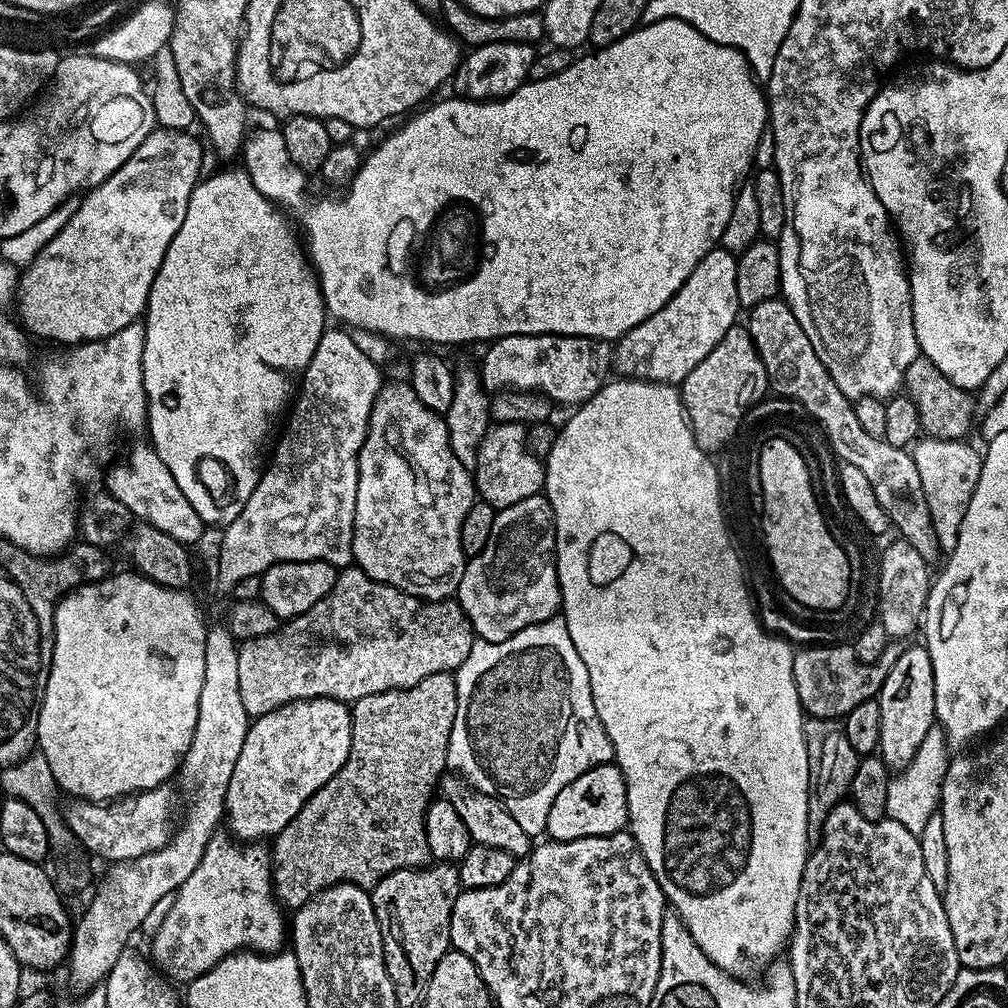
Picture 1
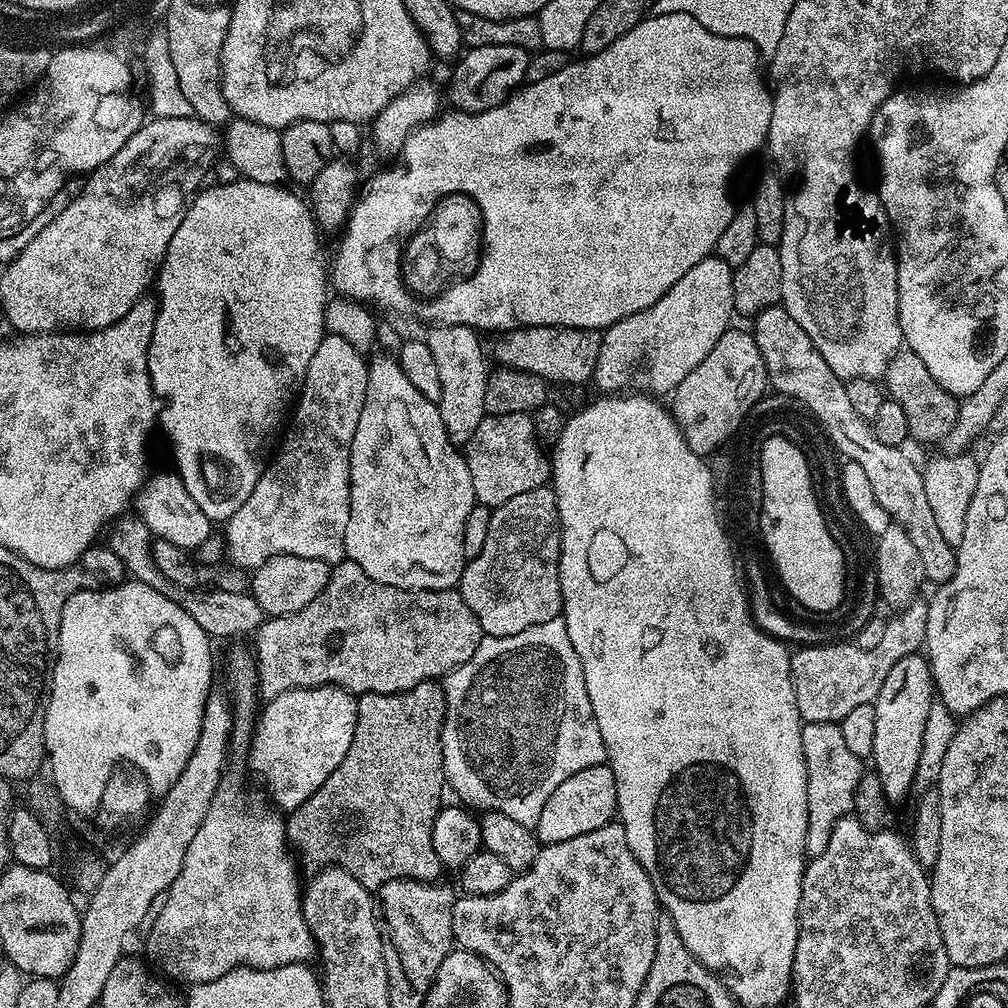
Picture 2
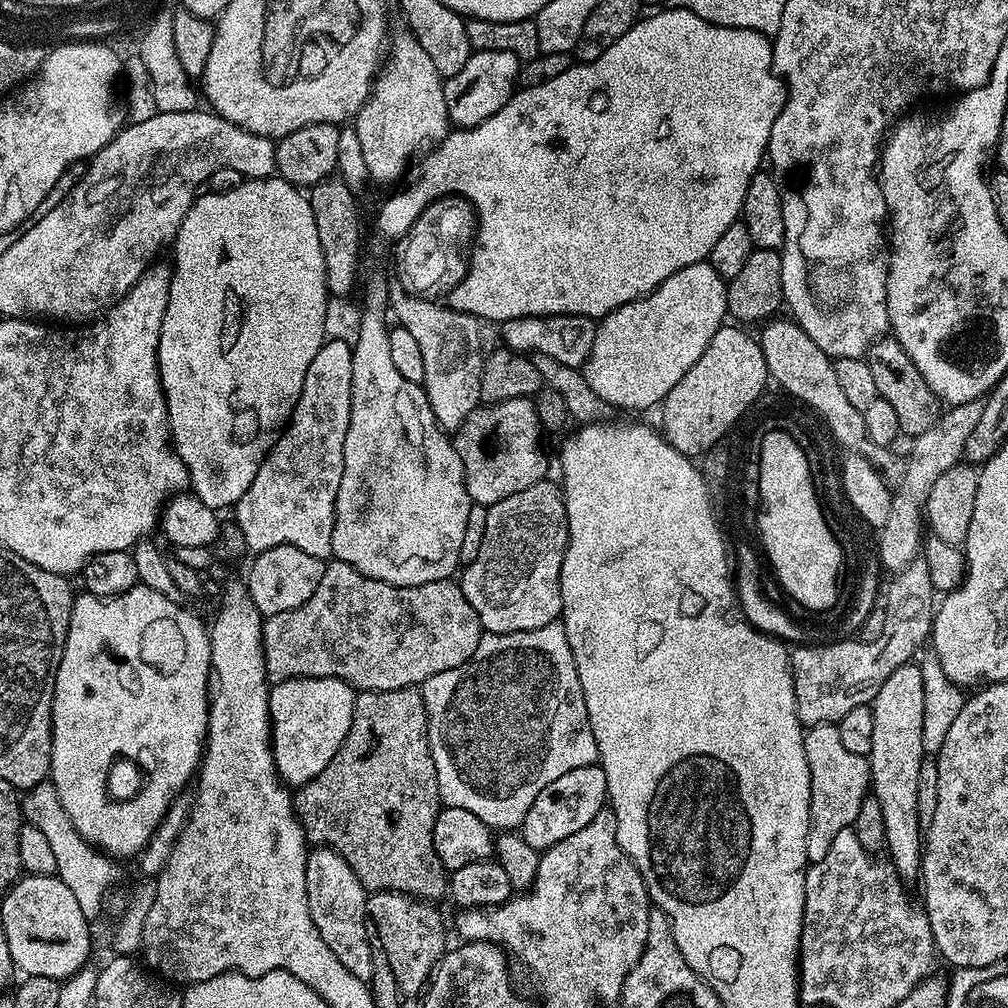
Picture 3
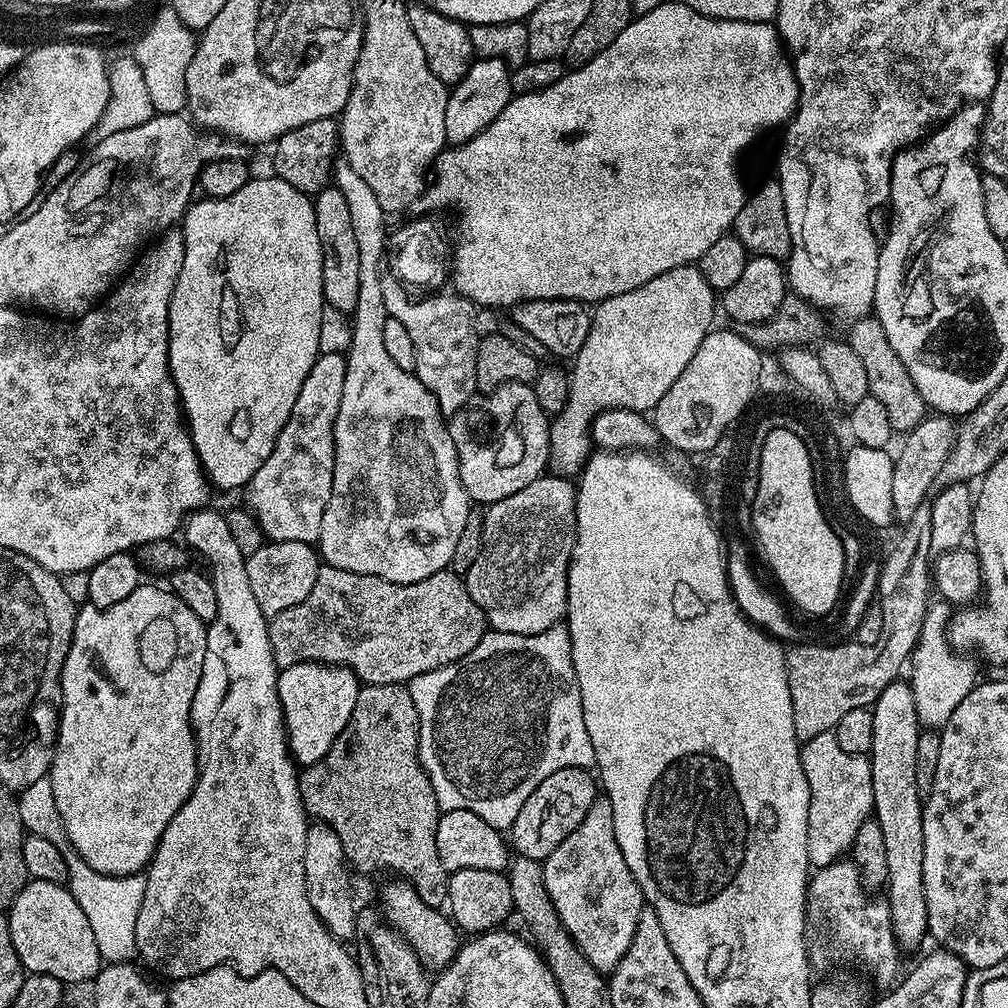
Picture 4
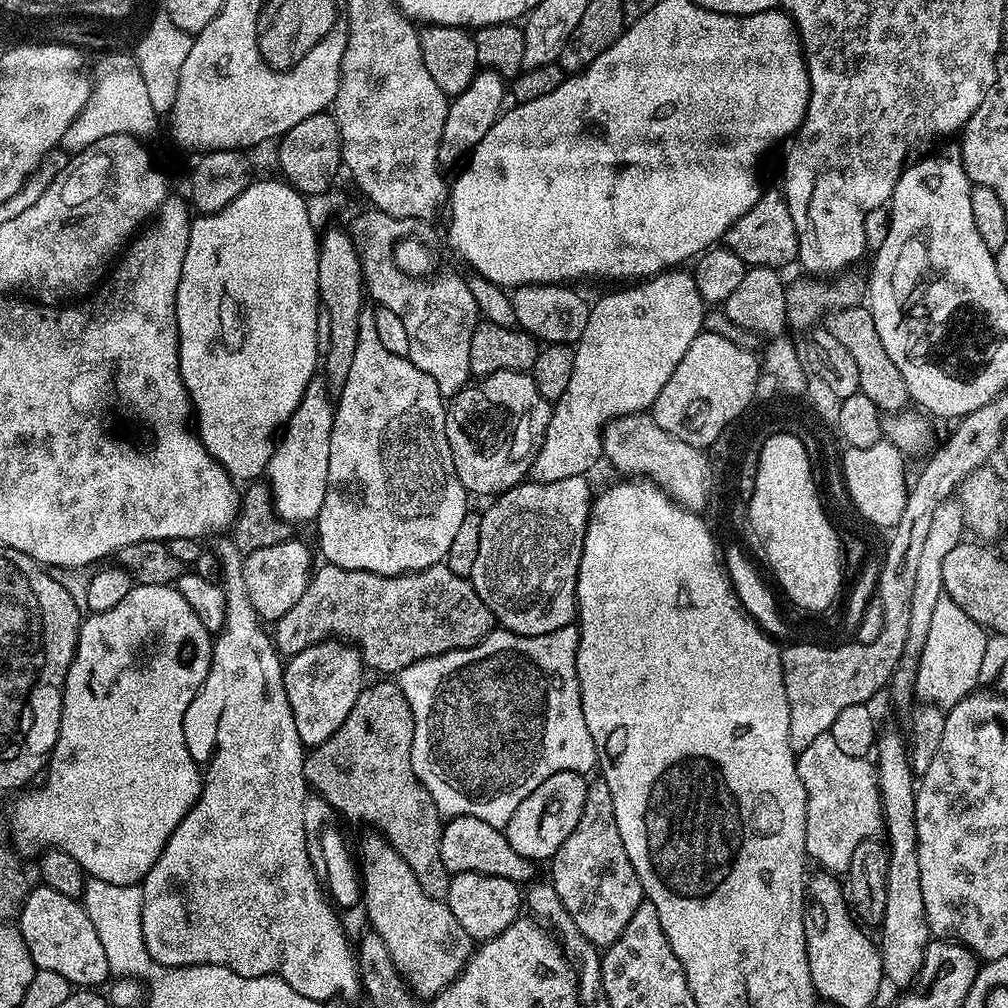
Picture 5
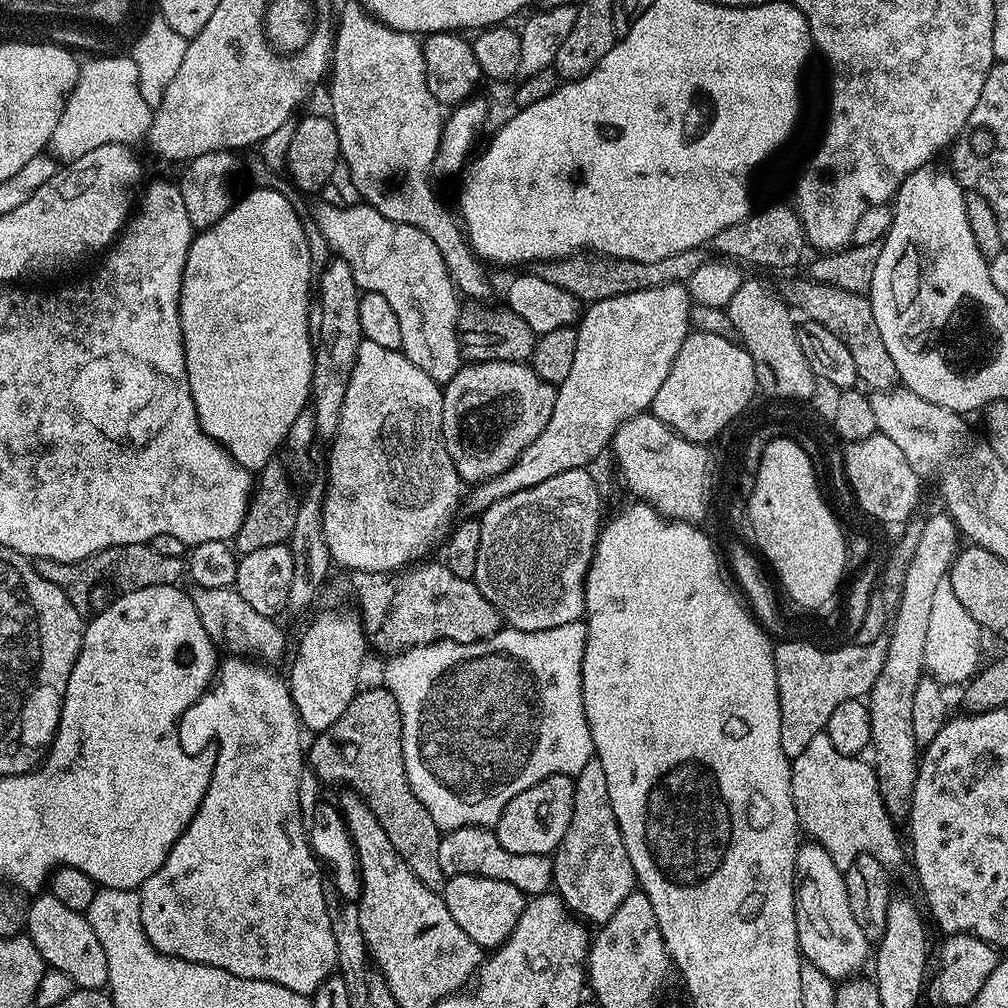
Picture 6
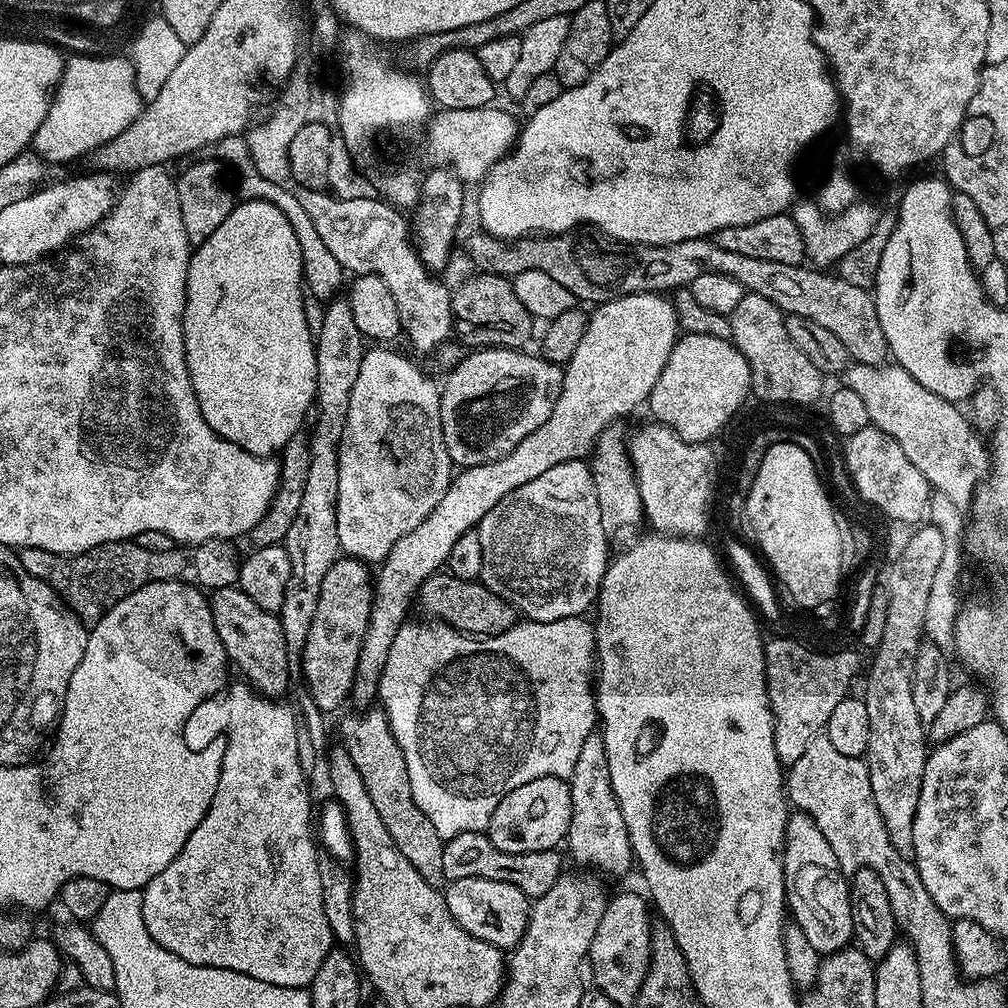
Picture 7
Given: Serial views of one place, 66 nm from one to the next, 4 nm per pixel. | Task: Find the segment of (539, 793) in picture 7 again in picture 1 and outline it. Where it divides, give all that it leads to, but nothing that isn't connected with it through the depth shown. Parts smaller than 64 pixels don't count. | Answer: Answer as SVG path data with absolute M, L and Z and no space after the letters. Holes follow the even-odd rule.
M609 762L586 770L570 786L558 790L548 814L547 835L553 840L577 840L587 836L609 836L621 831L628 822L628 803L624 779L615 763Z

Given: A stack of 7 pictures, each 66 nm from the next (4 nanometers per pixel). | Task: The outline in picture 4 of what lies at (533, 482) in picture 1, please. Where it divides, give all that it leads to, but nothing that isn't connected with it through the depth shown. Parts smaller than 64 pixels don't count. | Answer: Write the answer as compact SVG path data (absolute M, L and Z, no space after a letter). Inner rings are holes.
M510 382L483 397L473 398L447 421L454 450L458 454L458 470L469 501L480 506L502 502L510 494L518 494L522 486L530 486L545 475L550 464L548 430L550 418L538 406L531 384Z

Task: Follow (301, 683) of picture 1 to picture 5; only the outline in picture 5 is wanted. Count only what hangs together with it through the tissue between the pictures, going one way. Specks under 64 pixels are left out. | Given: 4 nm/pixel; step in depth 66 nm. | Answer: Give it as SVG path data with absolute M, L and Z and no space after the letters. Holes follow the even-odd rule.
M327 562L321 563L321 565L321 568L319 565L319 567L311 573L308 585L306 586L306 594L302 594L302 598L298 598L298 602L295 606L292 607L287 614L282 614L282 618L278 618L274 622L274 627L271 629L270 635L272 643L276 645L276 650L280 653L281 657L287 658L293 656L302 650L306 650L312 644L321 644L323 640L335 638L353 646L358 646L360 656L364 659L365 665L367 665L371 671L373 668L374 671L380 672L376 674L399 674L406 666L410 666L419 660L425 660L426 658L437 656L438 654L449 652L450 650L474 646L478 642L485 640L489 632L493 631L494 621L492 612L486 606L486 602L482 602L482 598L478 598L478 594L474 590L471 579L466 576L454 574L454 570L450 570L447 563L441 562L429 568L423 568L420 572L403 572L400 576L383 576L382 574L374 574L366 570L346 570L342 566L334 566Z

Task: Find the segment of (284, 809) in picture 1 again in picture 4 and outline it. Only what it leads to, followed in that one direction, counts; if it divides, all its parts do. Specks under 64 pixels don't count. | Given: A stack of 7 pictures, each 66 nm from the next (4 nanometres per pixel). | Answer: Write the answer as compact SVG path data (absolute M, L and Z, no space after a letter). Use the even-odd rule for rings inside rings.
M311 660L279 669L276 689L284 711L284 733L288 736L288 751L297 765L323 760L346 722L350 722L361 687L360 679L341 664L319 664Z

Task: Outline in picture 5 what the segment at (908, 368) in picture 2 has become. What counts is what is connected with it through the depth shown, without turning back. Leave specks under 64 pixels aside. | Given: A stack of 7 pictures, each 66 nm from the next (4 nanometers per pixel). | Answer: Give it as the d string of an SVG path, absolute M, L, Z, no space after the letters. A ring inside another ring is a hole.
M859 306L830 313L826 317L826 327L854 357L854 363L858 365L860 392L866 394L866 398L870 398L870 402L874 402L874 406L878 406L881 413L905 411L910 404L906 381L898 371L898 366L894 366L890 354L886 354L886 349L882 346L882 338L878 338L878 330L874 330L874 318L870 309L867 306Z

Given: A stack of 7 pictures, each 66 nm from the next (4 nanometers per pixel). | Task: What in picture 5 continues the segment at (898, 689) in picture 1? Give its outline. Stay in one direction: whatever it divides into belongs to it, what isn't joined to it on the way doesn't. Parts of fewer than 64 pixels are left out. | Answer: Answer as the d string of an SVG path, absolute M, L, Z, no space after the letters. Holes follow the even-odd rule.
M896 732L879 733L874 749L874 763L884 811L882 836L886 841L889 860L886 866L886 908L878 925L878 947L885 981L889 985L908 986L920 973L922 958L930 939L926 905L922 903L922 874L918 874L918 826L914 822L918 780L912 771L909 745L905 737L903 740Z

